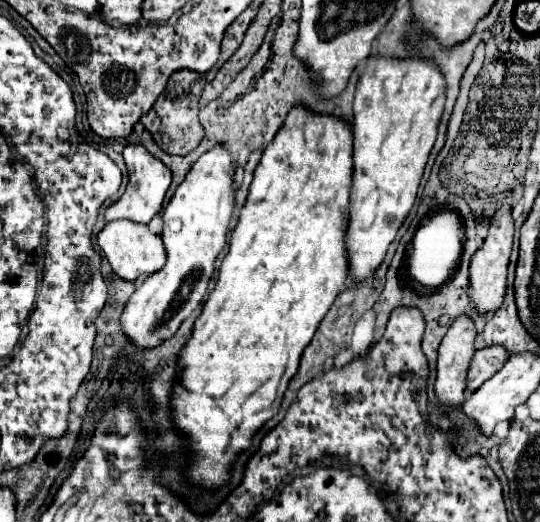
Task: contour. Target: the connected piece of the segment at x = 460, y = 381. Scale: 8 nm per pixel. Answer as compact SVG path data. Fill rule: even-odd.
M460 315L444 335L438 351L436 395L442 405L460 405L464 401L466 373L476 353L476 325L468 315Z

